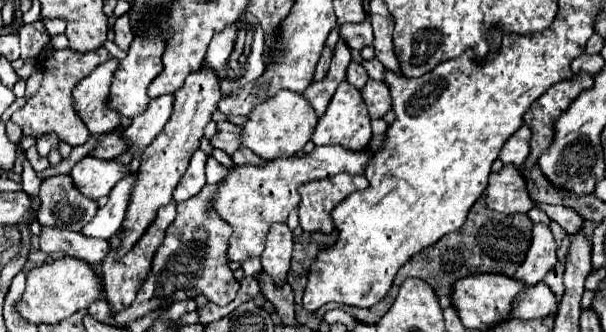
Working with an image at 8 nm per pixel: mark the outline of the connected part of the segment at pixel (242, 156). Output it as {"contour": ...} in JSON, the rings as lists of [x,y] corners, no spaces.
{"contour":[[[237,148],[237,150],[231,154],[231,158],[233,158],[237,164],[245,164],[245,162],[251,162],[251,164],[265,164],[263,158],[259,160],[259,158],[251,156],[249,150],[243,150],[243,148]]]}

